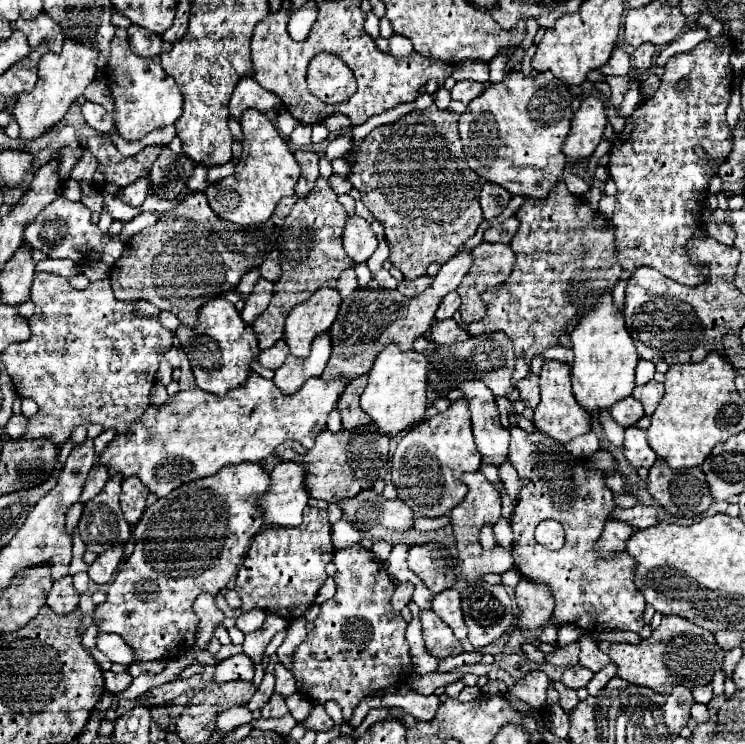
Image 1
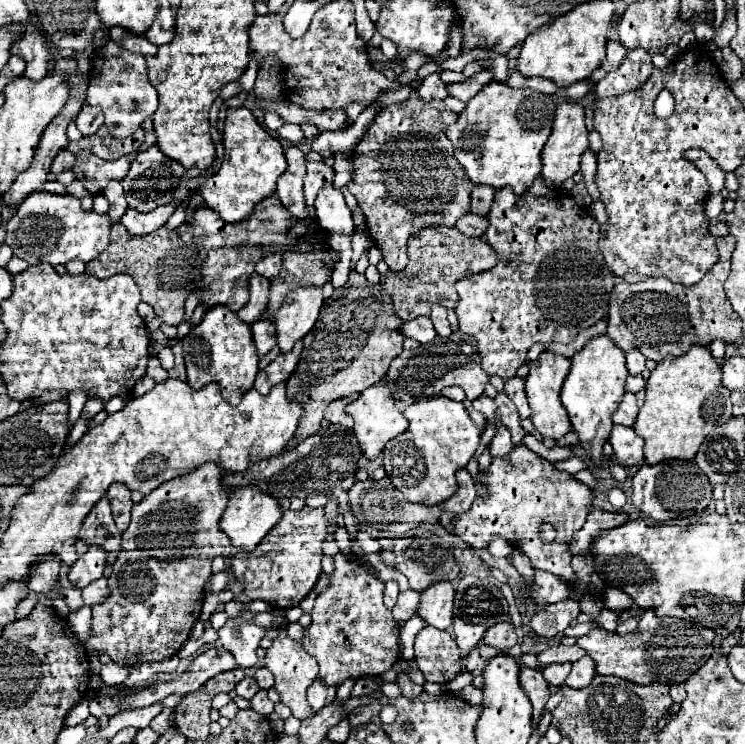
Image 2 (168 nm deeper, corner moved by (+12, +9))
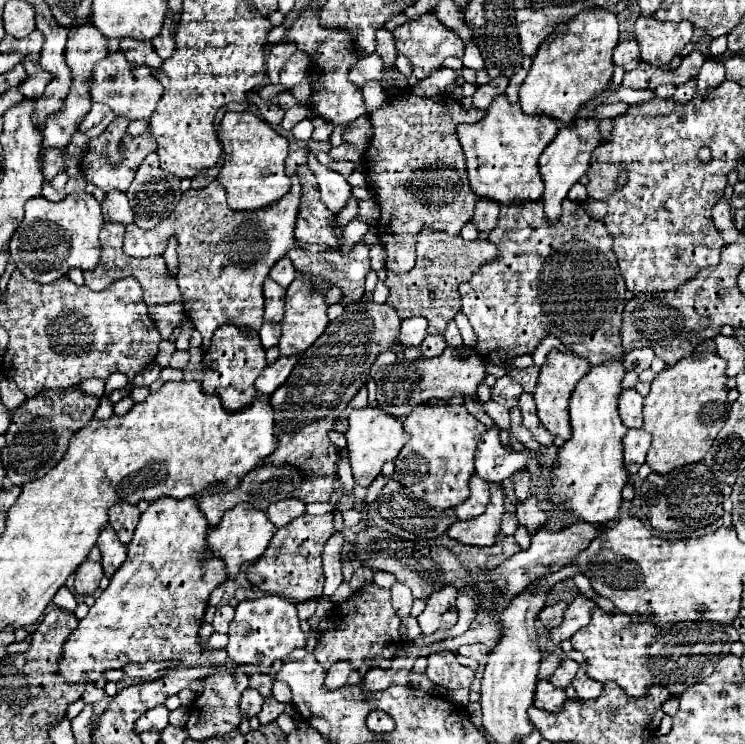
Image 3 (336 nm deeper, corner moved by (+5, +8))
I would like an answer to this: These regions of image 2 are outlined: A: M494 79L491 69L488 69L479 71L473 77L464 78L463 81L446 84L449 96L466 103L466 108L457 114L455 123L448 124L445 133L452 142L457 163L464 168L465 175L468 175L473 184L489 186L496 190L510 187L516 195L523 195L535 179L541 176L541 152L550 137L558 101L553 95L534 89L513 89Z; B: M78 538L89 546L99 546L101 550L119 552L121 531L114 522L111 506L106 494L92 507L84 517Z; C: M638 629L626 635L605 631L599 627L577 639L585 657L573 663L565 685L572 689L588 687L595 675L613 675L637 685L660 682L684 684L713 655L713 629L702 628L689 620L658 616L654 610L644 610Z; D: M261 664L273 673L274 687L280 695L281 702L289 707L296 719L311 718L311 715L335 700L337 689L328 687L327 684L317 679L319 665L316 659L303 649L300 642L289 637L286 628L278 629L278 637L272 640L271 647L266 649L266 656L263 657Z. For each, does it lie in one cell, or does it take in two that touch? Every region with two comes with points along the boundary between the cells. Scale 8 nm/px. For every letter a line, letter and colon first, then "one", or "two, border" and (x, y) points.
A: two, border (493, 80), (486, 83), (465, 102)
B: one
C: two, border (585, 654), (595, 663), (596, 674)
D: two, border (316, 679), (306, 689), (306, 700), (314, 712)

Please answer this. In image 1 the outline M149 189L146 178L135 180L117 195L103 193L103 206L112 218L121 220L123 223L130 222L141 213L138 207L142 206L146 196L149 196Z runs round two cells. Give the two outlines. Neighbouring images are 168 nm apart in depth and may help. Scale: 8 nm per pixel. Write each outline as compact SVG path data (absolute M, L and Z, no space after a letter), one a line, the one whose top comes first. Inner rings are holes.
M146 178L138 179L129 184L127 188L123 188L122 191L118 192L117 196L120 197L124 204L139 207L142 206L146 196L149 196L149 189L149 183L146 181Z
M103 193L103 196L103 206L107 209L109 214L112 215L111 217L116 220L121 220L123 223L130 222L141 213L140 208L124 204L117 195L112 196L109 193Z

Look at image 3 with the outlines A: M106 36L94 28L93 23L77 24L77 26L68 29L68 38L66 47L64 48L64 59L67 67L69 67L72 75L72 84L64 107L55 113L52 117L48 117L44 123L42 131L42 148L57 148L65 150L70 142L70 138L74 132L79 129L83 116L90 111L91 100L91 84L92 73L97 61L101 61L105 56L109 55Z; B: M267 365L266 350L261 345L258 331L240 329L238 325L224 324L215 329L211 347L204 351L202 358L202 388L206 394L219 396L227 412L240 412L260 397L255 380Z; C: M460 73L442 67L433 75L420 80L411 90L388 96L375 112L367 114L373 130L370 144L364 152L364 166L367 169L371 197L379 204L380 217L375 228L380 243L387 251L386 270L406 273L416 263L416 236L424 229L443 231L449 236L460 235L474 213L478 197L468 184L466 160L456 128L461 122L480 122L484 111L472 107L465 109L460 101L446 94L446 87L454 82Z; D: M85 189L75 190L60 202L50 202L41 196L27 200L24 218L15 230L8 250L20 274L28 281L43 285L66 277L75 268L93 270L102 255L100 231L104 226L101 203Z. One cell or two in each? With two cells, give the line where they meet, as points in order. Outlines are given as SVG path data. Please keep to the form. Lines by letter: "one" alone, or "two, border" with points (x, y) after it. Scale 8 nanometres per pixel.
A: one
B: one
C: two, border (410, 90), (420, 96), (445, 94)
D: one

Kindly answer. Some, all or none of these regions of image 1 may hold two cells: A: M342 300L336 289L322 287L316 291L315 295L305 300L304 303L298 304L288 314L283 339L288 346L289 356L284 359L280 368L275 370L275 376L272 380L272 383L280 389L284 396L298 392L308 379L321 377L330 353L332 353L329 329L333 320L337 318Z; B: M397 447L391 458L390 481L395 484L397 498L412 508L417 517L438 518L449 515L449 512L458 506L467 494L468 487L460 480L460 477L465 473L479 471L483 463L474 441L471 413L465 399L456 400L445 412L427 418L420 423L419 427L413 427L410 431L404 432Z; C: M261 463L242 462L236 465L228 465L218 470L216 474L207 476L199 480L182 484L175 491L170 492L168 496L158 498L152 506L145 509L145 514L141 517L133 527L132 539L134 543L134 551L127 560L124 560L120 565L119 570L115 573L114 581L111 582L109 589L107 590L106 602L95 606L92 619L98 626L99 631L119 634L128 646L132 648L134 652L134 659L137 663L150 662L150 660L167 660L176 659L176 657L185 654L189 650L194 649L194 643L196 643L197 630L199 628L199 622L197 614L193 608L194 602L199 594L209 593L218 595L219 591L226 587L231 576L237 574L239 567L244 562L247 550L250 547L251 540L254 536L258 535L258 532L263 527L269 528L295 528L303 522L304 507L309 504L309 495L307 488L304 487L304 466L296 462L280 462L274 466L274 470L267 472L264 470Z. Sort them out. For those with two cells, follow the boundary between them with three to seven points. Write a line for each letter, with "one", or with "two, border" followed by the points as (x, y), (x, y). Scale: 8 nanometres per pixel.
A: two, border (328, 331), (323, 331), (311, 342), (310, 350), (306, 357), (289, 355)
B: one
C: two, border (269, 473), (268, 487), (256, 501), (263, 526)

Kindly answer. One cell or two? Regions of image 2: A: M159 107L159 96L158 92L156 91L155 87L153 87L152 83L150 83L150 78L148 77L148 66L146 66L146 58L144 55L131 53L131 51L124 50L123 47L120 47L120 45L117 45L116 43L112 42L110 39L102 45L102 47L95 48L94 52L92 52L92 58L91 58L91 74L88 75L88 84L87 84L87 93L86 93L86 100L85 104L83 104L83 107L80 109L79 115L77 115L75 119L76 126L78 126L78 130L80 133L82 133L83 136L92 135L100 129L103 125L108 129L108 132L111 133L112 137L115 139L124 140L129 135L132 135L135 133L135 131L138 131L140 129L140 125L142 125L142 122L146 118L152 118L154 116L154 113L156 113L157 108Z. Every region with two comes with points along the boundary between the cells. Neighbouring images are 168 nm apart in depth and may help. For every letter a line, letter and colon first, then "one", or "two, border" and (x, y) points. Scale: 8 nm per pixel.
A: two, border (85, 104), (97, 105), (100, 108), (104, 124)

